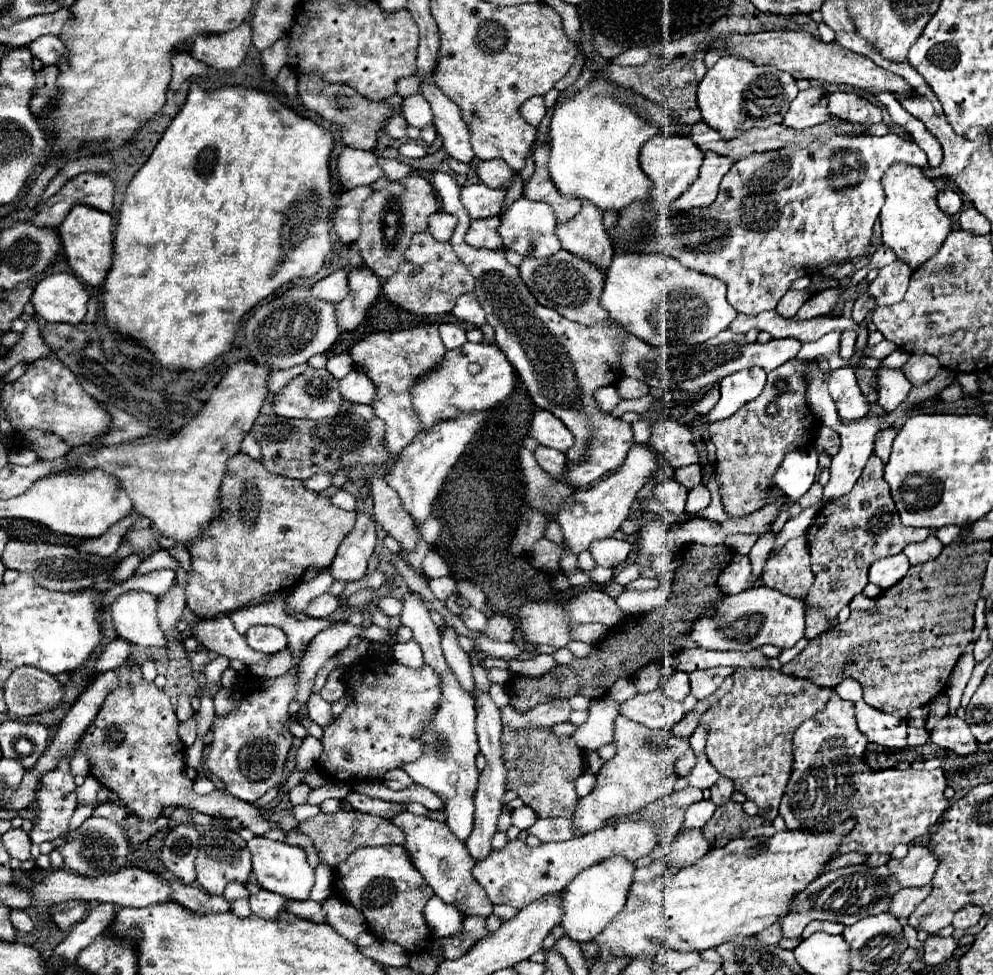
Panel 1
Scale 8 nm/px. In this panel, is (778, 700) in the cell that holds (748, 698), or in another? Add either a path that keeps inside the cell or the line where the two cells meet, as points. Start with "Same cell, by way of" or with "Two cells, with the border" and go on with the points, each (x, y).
Same cell, by way of (763, 700)

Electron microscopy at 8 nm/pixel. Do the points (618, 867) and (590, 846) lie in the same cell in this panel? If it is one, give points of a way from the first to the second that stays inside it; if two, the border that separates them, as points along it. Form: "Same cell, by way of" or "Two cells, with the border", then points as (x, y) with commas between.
Two cells, with the border (561, 893), (582, 870), (587, 870), (590, 866), (599, 865), (600, 862), (605, 862), (612, 856), (621, 856), (632, 863)

